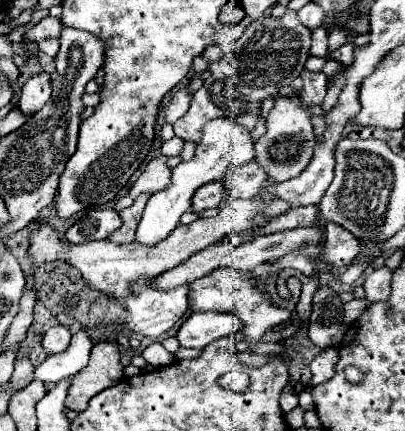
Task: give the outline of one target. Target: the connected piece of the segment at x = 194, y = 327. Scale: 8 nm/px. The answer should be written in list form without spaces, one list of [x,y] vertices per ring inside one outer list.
[[[192,313],[176,333],[180,347],[204,349],[212,341],[240,331],[242,321],[232,313]]]

